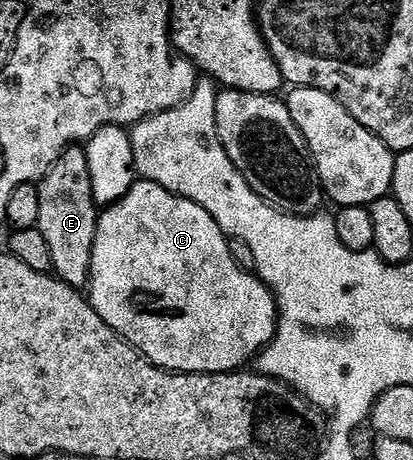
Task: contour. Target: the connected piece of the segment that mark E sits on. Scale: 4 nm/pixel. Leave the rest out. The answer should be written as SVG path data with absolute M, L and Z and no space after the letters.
M71 145L37 188L40 193L37 228L44 233L44 241L48 241L48 249L52 252L53 274L70 287L85 288L90 281L92 249L100 214L99 204L92 197L92 173L88 173L85 146Z

